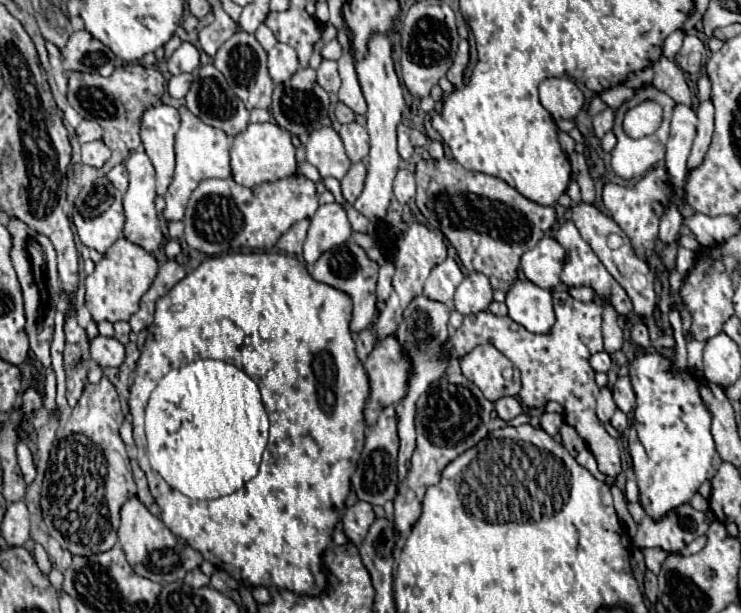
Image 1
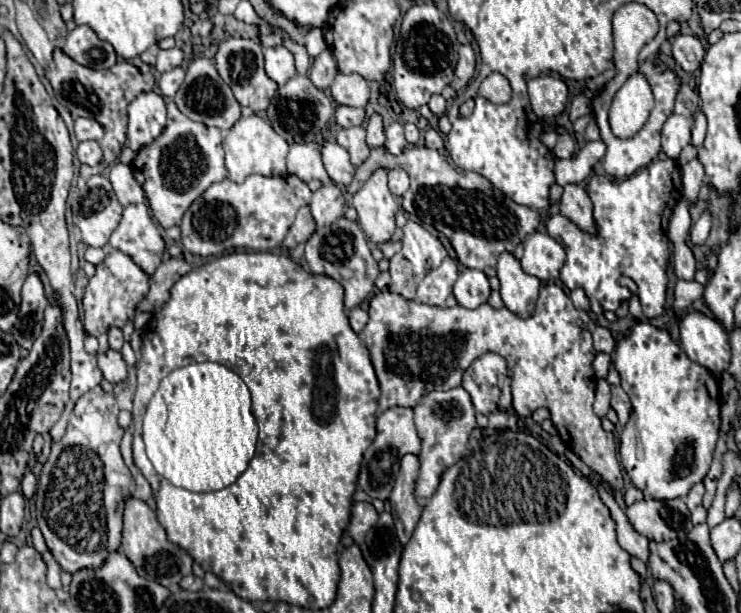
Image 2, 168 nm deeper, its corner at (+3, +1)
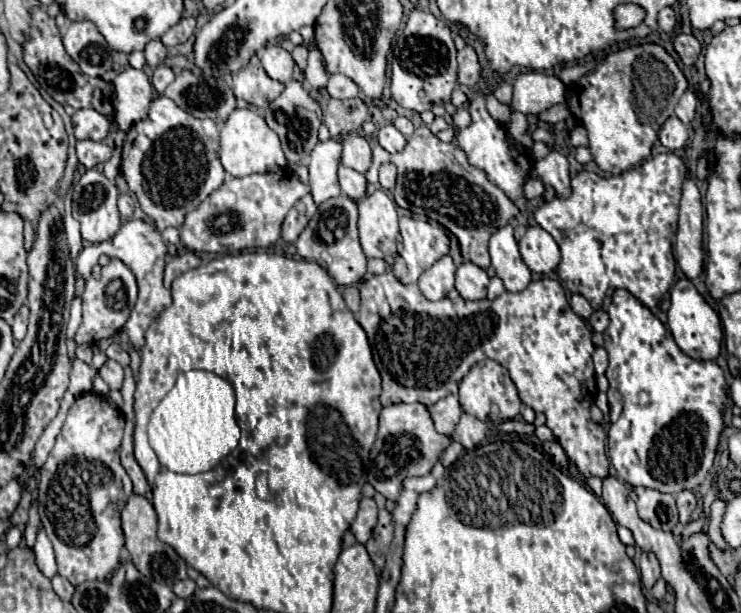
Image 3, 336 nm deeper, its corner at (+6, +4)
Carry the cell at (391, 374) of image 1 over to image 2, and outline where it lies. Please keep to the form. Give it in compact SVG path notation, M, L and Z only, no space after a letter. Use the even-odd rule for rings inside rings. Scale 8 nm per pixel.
M551 282L541 286L535 310L527 318L517 316L505 306L499 310L489 304L473 310L463 306L439 308L381 290L369 300L369 322L361 332L361 340L371 352L371 362L381 384L379 414L393 406L415 408L419 398L433 390L457 388L461 386L467 360L471 366L485 352L501 354L513 372L511 392L517 416L527 418L545 406L565 446L609 482L613 490L621 490L623 478L615 438L601 428L601 420L593 412L593 330L595 322L589 314L577 310L563 288Z

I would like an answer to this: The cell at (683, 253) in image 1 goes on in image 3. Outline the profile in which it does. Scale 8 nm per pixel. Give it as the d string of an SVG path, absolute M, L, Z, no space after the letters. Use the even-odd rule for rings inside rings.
M678 281L672 289L672 305L668 311L668 327L676 345L692 359L716 359L722 347L722 323L718 313L704 301L690 281Z

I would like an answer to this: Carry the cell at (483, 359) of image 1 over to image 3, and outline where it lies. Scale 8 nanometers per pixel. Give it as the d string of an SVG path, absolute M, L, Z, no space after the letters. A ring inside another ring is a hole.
M484 359L474 363L468 375L460 381L460 405L466 413L478 417L480 421L504 421L514 419L520 413L522 403L516 395L516 387L508 377L506 369L492 359Z

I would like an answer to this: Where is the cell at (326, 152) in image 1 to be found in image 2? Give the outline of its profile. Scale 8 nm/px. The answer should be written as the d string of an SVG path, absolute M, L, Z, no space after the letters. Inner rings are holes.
M323 140L323 164L329 174L329 178L337 186L349 186L355 174L355 166L349 162L347 150L343 150L337 142L325 142Z

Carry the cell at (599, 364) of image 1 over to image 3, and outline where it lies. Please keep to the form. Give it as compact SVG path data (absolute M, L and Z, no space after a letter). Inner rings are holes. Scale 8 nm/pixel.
M596 347L592 359L594 359L596 375L604 375L604 373L606 373L606 367L608 367L608 355L606 355L606 349L604 349L604 347Z

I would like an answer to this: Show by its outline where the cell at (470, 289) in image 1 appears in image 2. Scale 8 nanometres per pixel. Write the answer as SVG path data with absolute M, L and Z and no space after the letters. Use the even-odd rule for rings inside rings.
M463 270L453 286L453 294L457 302L465 308L477 308L483 302L487 302L491 288L489 280L481 270Z

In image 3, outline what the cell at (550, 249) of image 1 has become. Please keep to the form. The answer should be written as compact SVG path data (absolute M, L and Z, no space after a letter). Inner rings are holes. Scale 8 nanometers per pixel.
M530 227L526 235L518 241L520 255L530 271L546 275L554 271L560 263L560 249L552 235L548 235L542 227Z

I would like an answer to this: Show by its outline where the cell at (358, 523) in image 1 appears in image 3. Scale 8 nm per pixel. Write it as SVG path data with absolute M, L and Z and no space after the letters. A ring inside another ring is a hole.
M362 497L360 499L358 515L352 521L352 525L350 525L350 531L354 533L354 537L356 537L358 543L366 543L370 539L370 533L372 533L372 529L376 525L376 515L378 515L378 509L376 509L374 499Z

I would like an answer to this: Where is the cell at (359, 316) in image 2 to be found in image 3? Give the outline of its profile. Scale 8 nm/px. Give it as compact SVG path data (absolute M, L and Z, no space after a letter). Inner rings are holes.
M344 287L342 289L342 295L344 295L344 301L346 301L348 309L352 313L356 313L360 309L360 293L358 293L358 287Z

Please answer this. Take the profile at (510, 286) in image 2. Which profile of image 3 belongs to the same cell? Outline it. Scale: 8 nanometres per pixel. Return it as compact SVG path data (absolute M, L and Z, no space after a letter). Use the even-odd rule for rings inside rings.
M506 225L504 229L498 229L490 239L490 257L492 267L496 269L496 277L502 279L506 291L524 291L528 283L532 281L530 269L520 257L518 243L512 235L512 225Z

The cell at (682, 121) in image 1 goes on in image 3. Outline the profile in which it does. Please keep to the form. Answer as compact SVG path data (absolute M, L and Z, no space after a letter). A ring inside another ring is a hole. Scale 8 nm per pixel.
M676 115L668 117L668 121L660 129L660 143L670 151L678 151L686 145L686 139L688 139L686 125Z

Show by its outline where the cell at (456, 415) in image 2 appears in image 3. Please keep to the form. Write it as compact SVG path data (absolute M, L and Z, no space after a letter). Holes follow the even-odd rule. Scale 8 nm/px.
M446 395L444 399L440 399L432 407L428 407L428 411L432 415L436 431L440 431L442 435L452 435L464 413L458 403L458 395Z

